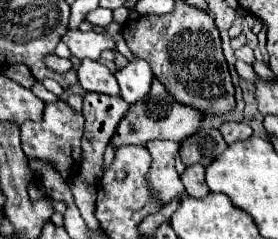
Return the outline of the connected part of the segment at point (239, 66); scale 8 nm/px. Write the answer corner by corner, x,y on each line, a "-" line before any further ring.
236,59
236,63
234,63
234,67
236,67
236,71
238,71
238,75
246,81
246,83
250,83
250,81
254,81
256,79
256,73
254,73
254,69
252,69
252,65
248,65
248,63
244,63
244,61
240,61
240,59

